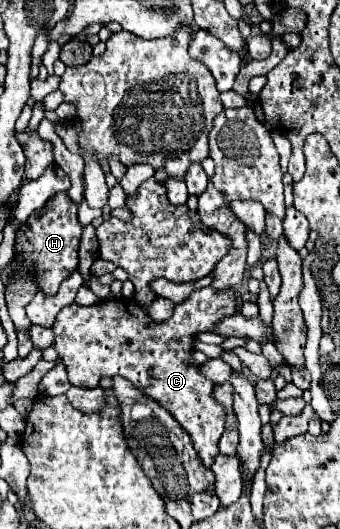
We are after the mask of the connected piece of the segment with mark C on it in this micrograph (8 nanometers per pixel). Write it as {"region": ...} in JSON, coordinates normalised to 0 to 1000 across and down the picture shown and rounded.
{"region":[[[600,543],[571,550],[547,569],[524,573],[512,580],[512,595],[482,607],[482,611],[453,611],[424,580],[400,577],[394,565],[371,569],[359,561],[329,565],[329,569],[294,569],[271,580],[224,577],[206,573],[176,588],[165,599],[165,611],[153,618],[165,633],[159,660],[182,675],[182,686],[194,690],[200,716],[212,728],[235,732],[282,732],[300,713],[335,713],[359,709],[376,716],[388,728],[400,728],[412,739],[424,739],[441,754],[459,754],[459,762],[482,766],[488,777],[553,815],[576,856],[588,860],[588,871],[600,883],[624,879],[624,868],[641,860],[641,830],[659,819],[659,773],[624,754],[624,732],[629,724],[612,720],[588,701],[582,690],[565,686],[565,641],[576,637],[582,626],[624,626],[624,614],[641,611],[647,603],[688,595],[694,592],[694,558],[688,550],[629,550],[624,543]]]}

